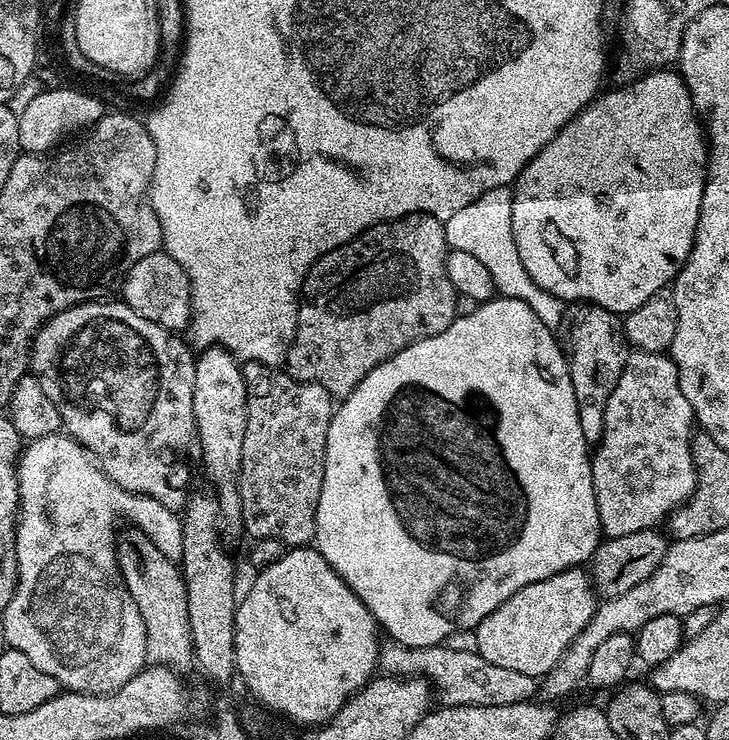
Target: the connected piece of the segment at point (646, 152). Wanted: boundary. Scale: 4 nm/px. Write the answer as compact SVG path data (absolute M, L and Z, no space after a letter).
M656 70L645 74L623 86L613 87L613 92L605 91L587 104L572 121L545 148L536 155L514 181L512 188L514 242L526 274L550 294L565 302L597 304L617 314L627 314L638 310L642 302L661 295L676 279L684 263L690 258L694 238L698 230L698 218L702 210L702 194L708 181L708 141L704 125L696 115L696 107L688 93L684 79L676 70Z

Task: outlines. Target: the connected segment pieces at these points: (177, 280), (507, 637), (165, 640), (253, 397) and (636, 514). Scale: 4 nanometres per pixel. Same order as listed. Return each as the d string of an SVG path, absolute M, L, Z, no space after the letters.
M161 250L142 258L142 262L134 262L132 269L123 273L122 284L123 280L122 300L130 306L130 310L169 330L189 327L192 318L192 287L182 266L178 266L178 262L174 262L167 252Z
M583 567L567 568L510 594L498 610L486 614L474 629L478 638L476 651L486 662L502 666L502 670L518 670L518 674L543 678L564 657L574 638L582 634L586 622L596 612L597 603L591 575Z
M128 526L116 537L116 561L118 570L142 614L146 626L146 654L153 665L181 670L193 667L192 635L190 634L190 610L186 598L186 586L177 561L166 558L142 530Z
M272 370L269 376L260 376L251 381L248 390L248 409L246 410L246 438L242 442L242 466L240 467L240 501L242 502L243 531L249 532L252 538L278 538L288 548L303 548L311 545L316 538L316 515L318 514L318 498L322 494L322 478L324 477L324 447L326 446L326 434L332 421L334 411L334 397L322 386L295 380L284 370Z
M633 351L628 357L626 366L610 394L610 402L606 402L606 418L604 429L599 444L595 445L591 453L592 481L594 482L594 498L598 502L598 518L600 519L600 531L605 537L621 536L622 534L634 534L638 530L656 528L663 525L668 517L686 503L692 497L696 489L696 467L692 461L692 438L694 435L694 417L690 402L686 402L686 394L682 394L682 386L678 382L678 370L671 355L663 352L638 352Z

